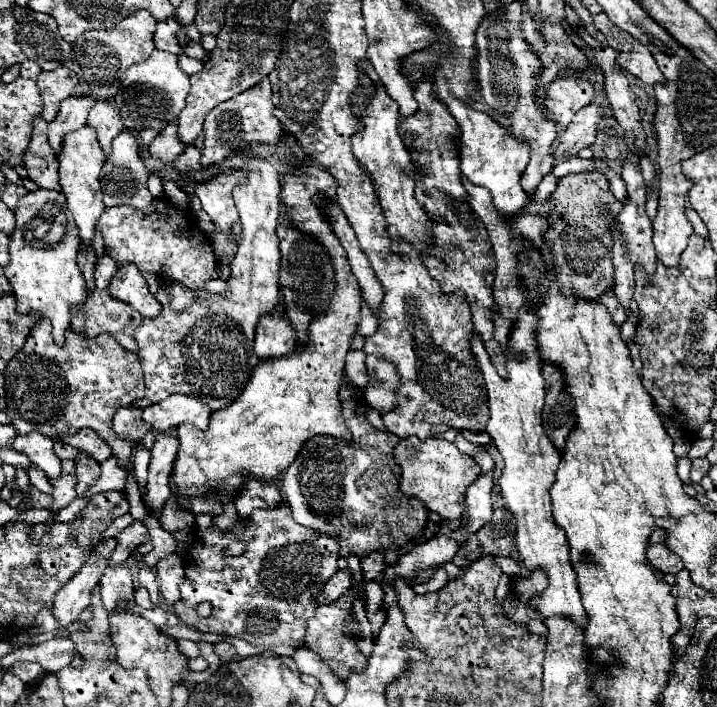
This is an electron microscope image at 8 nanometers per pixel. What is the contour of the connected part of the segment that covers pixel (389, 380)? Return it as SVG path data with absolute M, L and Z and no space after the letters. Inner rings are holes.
M369 354L365 366L369 374L369 384L363 390L367 404L381 414L397 408L397 390L401 388L401 376L395 364Z

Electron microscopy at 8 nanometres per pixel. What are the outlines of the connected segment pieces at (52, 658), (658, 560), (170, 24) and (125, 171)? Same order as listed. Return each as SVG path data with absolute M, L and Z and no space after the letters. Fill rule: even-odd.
M63 636L63 638L53 638L35 648L19 648L15 650L15 658L39 662L47 672L57 672L59 668L67 666L67 662L71 662L71 656L75 654L73 650L75 650L73 642L69 642Z
M657 530L653 532L651 536L651 544L647 548L647 558L649 562L661 570L661 572L671 572L671 574L677 574L683 570L683 562L679 556L675 556L673 552L667 550L667 546L663 544L665 540L665 532L663 530Z
M175 16L163 20L157 24L157 30L155 30L155 46L161 48L161 50L167 50L167 52L173 52L173 54L181 54L181 48L179 48L179 40L177 40L177 34L181 32L181 24L177 22Z
M123 130L119 136L113 140L113 150L105 160L103 166L103 176L101 176L101 190L103 190L103 202L105 206L119 206L119 204L129 204L133 208L145 208L153 196L147 190L147 168L143 164L143 158L139 154L139 144L137 138Z

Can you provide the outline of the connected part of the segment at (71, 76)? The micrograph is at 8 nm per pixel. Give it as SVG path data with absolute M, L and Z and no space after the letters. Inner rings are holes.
M59 66L51 72L41 72L37 78L37 86L43 100L43 118L47 122L53 122L59 112L59 102L71 94L77 94L83 82L73 70Z

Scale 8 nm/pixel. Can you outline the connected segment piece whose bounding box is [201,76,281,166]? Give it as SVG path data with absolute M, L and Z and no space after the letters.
M265 76L259 80L253 88L237 94L235 98L215 106L209 116L205 118L205 142L203 142L203 152L201 160L203 166L209 166L217 160L227 158L231 152L235 152L241 146L249 146L253 142L267 142L273 144L279 140L281 134L281 122L273 114L273 104L271 104L271 82Z

